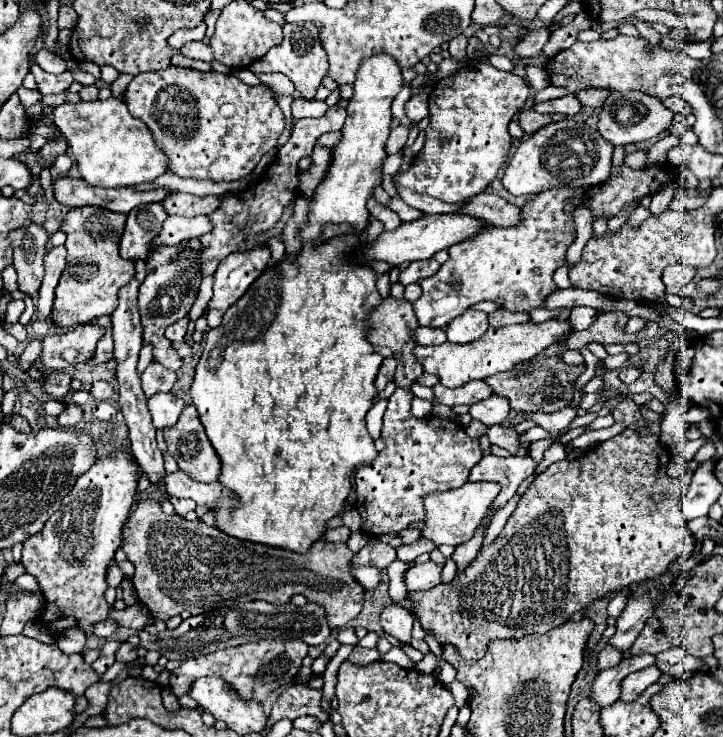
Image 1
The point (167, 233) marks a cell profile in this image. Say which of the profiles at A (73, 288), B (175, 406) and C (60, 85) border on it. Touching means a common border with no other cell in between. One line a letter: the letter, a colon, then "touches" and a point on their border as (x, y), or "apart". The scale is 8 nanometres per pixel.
A: apart
B: apart
C: apart

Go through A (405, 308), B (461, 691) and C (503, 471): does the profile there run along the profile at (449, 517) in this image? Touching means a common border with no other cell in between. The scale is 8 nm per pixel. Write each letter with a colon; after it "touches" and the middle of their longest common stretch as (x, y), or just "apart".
A: apart
B: apart
C: touches (489, 481)

